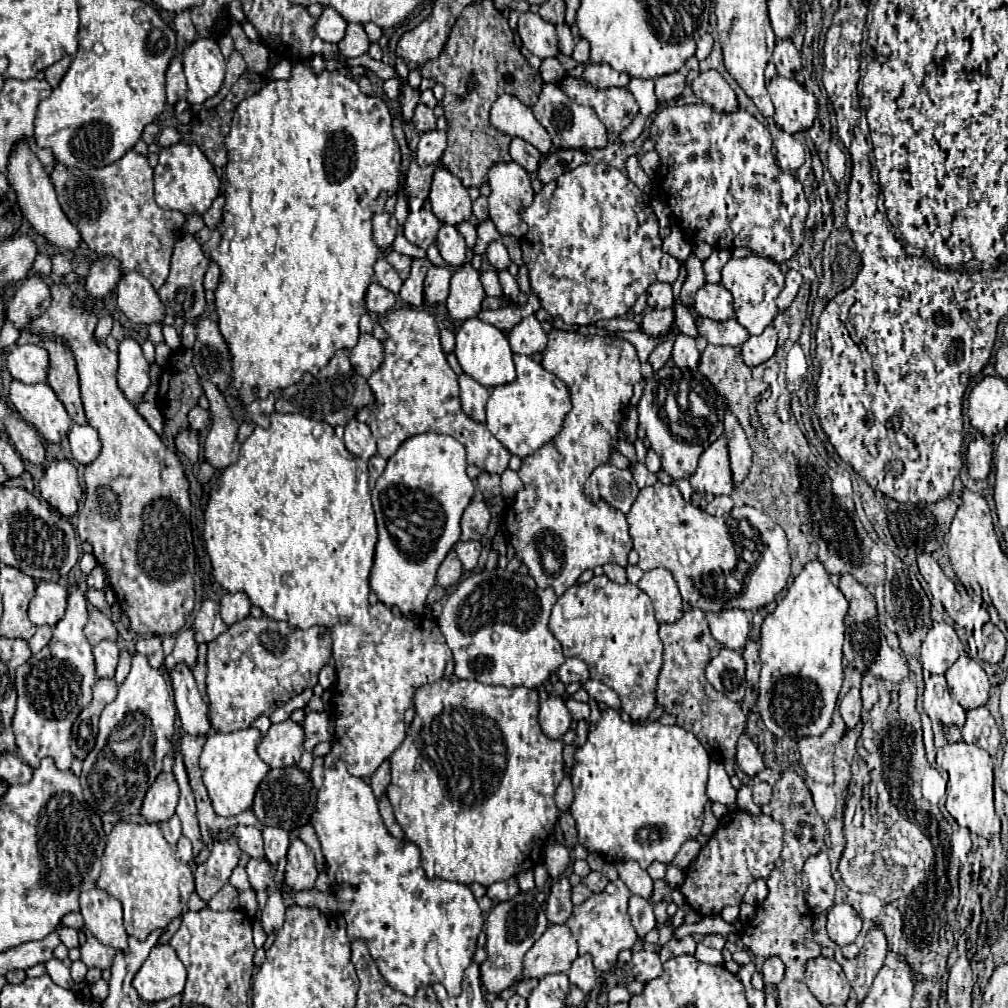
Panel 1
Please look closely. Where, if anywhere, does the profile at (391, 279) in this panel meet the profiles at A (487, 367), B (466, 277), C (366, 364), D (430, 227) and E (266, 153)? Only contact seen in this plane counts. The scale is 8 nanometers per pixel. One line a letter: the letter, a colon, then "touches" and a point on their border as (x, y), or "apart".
A: apart
B: apart
C: apart
D: apart
E: touches (374, 264)

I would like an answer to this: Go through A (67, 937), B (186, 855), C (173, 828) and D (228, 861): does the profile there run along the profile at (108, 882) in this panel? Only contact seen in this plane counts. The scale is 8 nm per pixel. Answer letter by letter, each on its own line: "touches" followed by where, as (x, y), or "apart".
A: apart
B: touches (179, 859)
C: touches (164, 837)
D: touches (193, 879)

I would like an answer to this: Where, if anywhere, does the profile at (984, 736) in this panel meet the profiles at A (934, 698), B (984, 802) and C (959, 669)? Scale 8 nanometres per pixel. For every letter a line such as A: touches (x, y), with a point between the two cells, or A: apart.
A: touches (965, 720)
B: touches (979, 747)
C: touches (975, 707)

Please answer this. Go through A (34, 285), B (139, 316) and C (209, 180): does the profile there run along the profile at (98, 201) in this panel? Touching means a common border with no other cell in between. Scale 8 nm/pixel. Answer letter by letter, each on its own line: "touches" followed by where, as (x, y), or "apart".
A: apart
B: touches (143, 276)
C: touches (158, 204)

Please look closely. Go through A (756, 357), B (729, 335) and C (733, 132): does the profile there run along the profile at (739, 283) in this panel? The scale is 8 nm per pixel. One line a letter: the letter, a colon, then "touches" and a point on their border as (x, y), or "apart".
A: touches (762, 330)
B: touches (742, 325)
C: touches (770, 259)

